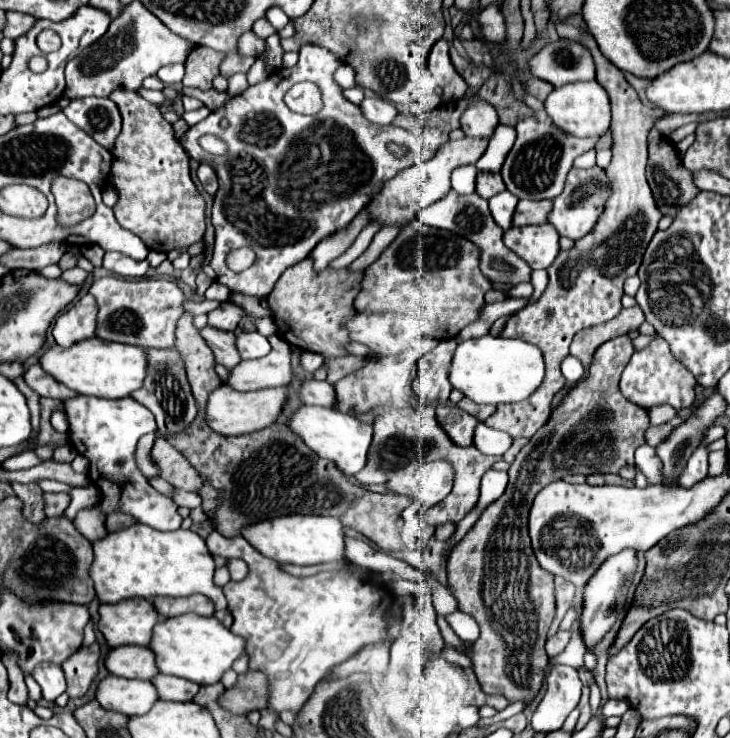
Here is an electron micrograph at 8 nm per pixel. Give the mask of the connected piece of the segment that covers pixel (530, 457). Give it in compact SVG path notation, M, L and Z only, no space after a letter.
M628 335L616 337L612 341L602 343L590 367L588 379L584 379L578 387L574 387L568 397L558 405L552 413L550 421L540 427L528 445L522 447L516 461L512 463L508 475L510 483L500 499L496 499L476 521L476 525L462 537L462 541L454 547L448 561L448 581L450 591L458 599L460 611L472 615L480 625L480 637L472 645L468 657L474 663L474 673L480 681L480 687L486 693L500 693L508 701L526 699L528 703L542 687L542 669L548 663L548 655L544 651L546 633L554 619L554 575L542 571L540 563L530 545L528 535L528 513L536 493L552 481L560 481L566 475L592 475L592 473L614 473L618 475L622 467L634 465L634 451L646 443L644 435L650 429L648 411L636 407L628 399L622 397L618 389L620 373L624 371L630 355L634 353L632 339Z

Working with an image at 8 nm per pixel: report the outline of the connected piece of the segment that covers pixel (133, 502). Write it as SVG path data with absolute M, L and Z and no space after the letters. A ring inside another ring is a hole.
M80 395L76 399L64 401L70 429L68 439L76 447L76 451L90 461L90 479L100 491L98 507L104 515L114 511L122 511L132 515L138 523L150 525L158 531L174 531L180 527L182 517L178 515L178 505L158 493L148 479L140 473L136 465L136 445L138 439L146 433L156 431L154 415L146 407L142 407L132 397L126 399L100 399ZM74 423L74 429L72 429Z

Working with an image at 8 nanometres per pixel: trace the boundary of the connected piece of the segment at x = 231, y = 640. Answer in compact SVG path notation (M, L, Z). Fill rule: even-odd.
M178 615L174 619L164 619L156 623L150 649L156 653L156 665L160 673L176 675L198 685L220 683L224 673L234 667L234 661L246 653L246 641L226 629L216 617L200 615Z

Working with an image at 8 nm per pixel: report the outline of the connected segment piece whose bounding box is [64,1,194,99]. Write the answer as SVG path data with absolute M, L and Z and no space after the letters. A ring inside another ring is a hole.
M140 1L124 7L118 19L110 23L110 29L94 45L82 49L66 65L66 91L68 99L80 97L108 97L116 89L138 91L142 81L156 75L160 67L168 63L184 63L186 55L194 49L194 43L172 33L162 21L156 19Z

